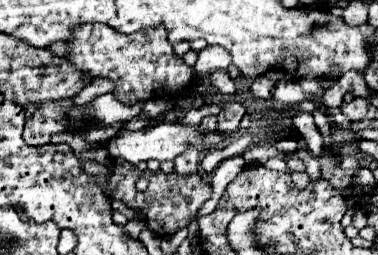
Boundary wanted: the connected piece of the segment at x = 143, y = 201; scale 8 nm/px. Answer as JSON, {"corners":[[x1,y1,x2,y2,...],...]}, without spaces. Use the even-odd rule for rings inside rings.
{"corners":[[118,160,118,170,114,170,114,174,110,176,110,198,124,202,132,210,144,212,148,228,158,236,170,236,182,226,190,224,190,216,194,216,196,208,200,208,212,196,210,184,196,174,188,178,180,178,178,174,164,174,158,170,154,172,154,180,148,180,148,176,150,176,148,170,140,172,134,164,128,164,126,160],[140,178,146,178,150,182,146,192,140,192,136,188,136,182]]}

